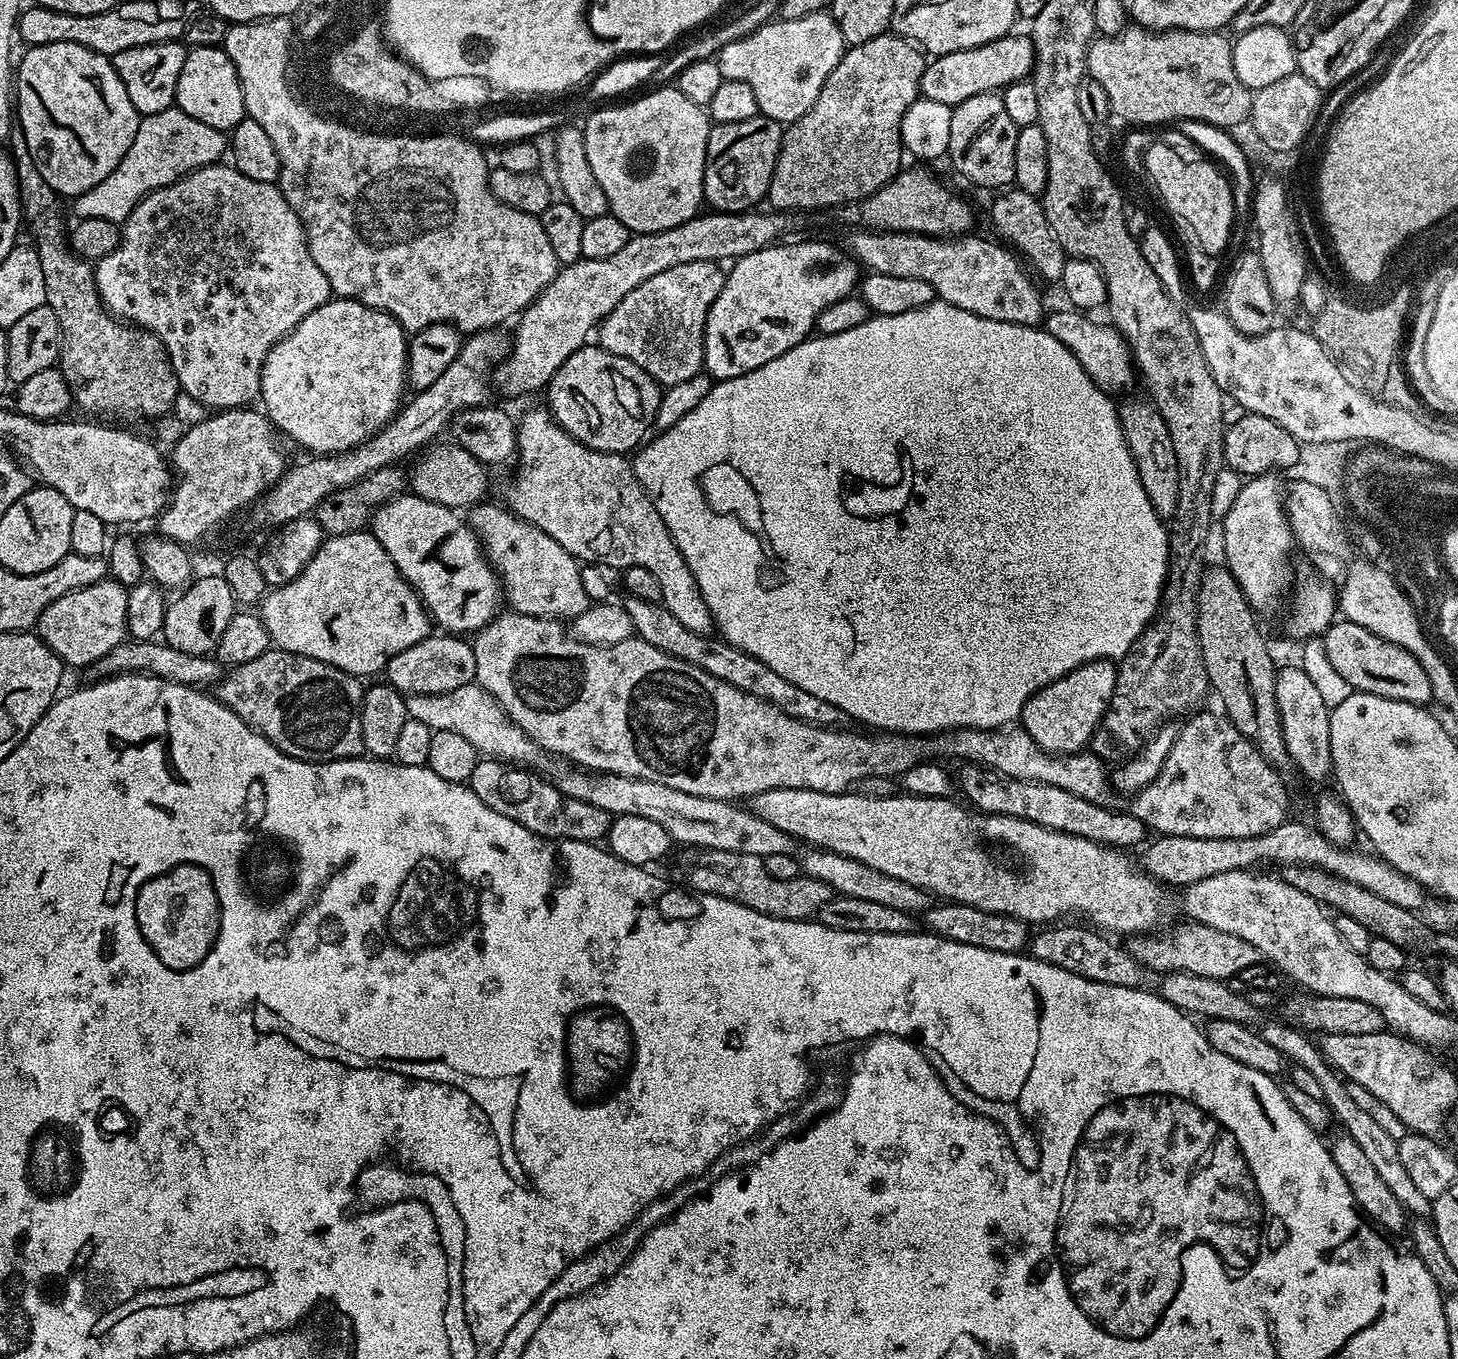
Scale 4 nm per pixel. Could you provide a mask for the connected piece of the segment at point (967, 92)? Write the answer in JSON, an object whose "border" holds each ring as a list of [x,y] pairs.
{"border":[[[1009,34],[970,50],[932,56],[924,65],[924,73],[920,79],[920,96],[945,103],[953,109],[966,102],[966,98],[974,98],[974,94],[999,93],[1014,81],[1031,77],[1034,63],[1031,39],[1027,35],[1016,35]]]}

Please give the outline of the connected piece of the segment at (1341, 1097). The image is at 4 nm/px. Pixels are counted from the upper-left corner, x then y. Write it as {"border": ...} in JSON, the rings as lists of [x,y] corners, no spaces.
{"border":[[[1268,1022],[1263,1027],[1261,1025],[1260,1033],[1265,1038],[1270,1046],[1277,1047],[1279,1052],[1285,1056],[1285,1059],[1300,1067],[1308,1069],[1309,1072],[1319,1081],[1322,1089],[1323,1100],[1331,1110],[1335,1121],[1344,1124],[1343,1131],[1350,1137],[1354,1138],[1358,1146],[1365,1153],[1365,1157],[1369,1159],[1369,1163],[1373,1163],[1374,1170],[1377,1171],[1381,1179],[1385,1179],[1386,1186],[1393,1191],[1394,1197],[1398,1198],[1398,1202],[1402,1203],[1407,1209],[1409,1215],[1420,1218],[1431,1215],[1432,1201],[1419,1192],[1418,1186],[1411,1181],[1410,1174],[1406,1171],[1406,1166],[1402,1163],[1402,1158],[1399,1157],[1398,1144],[1386,1133],[1381,1125],[1370,1114],[1367,1114],[1363,1109],[1359,1109],[1355,1105],[1354,1100],[1350,1098],[1347,1083],[1343,1080],[1338,1072],[1328,1063],[1324,1056],[1321,1055],[1319,1045],[1301,1029],[1283,1022]]]}

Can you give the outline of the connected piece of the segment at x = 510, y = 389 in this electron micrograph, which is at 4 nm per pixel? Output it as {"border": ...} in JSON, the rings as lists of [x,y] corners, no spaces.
{"border":[[[708,210],[682,222],[682,226],[674,226],[670,230],[629,235],[626,246],[622,246],[622,250],[618,250],[618,254],[610,258],[594,258],[593,260],[581,258],[575,264],[563,265],[557,271],[556,277],[540,291],[540,296],[534,298],[531,306],[525,308],[515,321],[515,324],[517,323],[516,337],[513,340],[511,337],[510,351],[496,365],[495,385],[498,388],[504,388],[510,396],[545,389],[552,381],[552,375],[558,370],[558,366],[562,366],[562,362],[566,362],[566,358],[570,358],[574,350],[584,347],[591,337],[588,335],[591,332],[593,335],[599,329],[600,321],[607,318],[610,310],[614,310],[614,306],[618,306],[618,302],[622,302],[622,298],[626,298],[626,294],[630,294],[634,286],[642,286],[646,278],[654,278],[654,274],[662,274],[662,270],[670,270],[670,266],[682,266],[682,262],[721,262],[720,260],[735,262],[741,256],[754,254],[758,250],[777,243],[783,237],[780,235],[788,228],[789,217],[776,210],[760,211]]]}

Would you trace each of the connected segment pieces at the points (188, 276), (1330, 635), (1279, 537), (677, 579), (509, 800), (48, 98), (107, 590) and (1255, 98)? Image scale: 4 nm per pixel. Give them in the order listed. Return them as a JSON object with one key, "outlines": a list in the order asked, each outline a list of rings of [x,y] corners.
{"outlines":[[[[221,162],[186,174],[181,180],[176,180],[170,186],[154,190],[149,196],[144,196],[138,206],[124,219],[120,229],[120,245],[110,254],[95,261],[94,264],[97,292],[103,307],[113,317],[137,328],[150,332],[161,340],[169,355],[170,362],[177,372],[181,393],[200,404],[205,404],[208,410],[227,410],[242,408],[253,403],[260,394],[260,379],[262,366],[266,362],[266,354],[286,334],[290,334],[306,318],[306,314],[314,314],[318,306],[333,299],[334,293],[330,282],[326,282],[326,274],[318,270],[314,258],[310,258],[310,246],[304,233],[298,214],[286,202],[276,184],[254,182],[254,178],[246,178],[231,163]]],[[[1343,618],[1333,622],[1322,633],[1322,639],[1326,658],[1330,658],[1334,670],[1350,682],[1353,690],[1391,700],[1409,700],[1421,706],[1432,700],[1430,678],[1426,678],[1422,662],[1418,662],[1410,650],[1402,650],[1402,646],[1394,646],[1394,642],[1386,642],[1378,638],[1378,634],[1370,634],[1370,630],[1362,630],[1362,626]]],[[[1269,474],[1245,479],[1241,489],[1238,490],[1234,506],[1230,507],[1230,512],[1222,519],[1225,560],[1223,563],[1229,574],[1238,582],[1253,612],[1261,617],[1276,611],[1283,602],[1285,605],[1286,593],[1294,582],[1294,579],[1292,580],[1294,537],[1292,527],[1288,525],[1288,515],[1284,512],[1286,492],[1282,484],[1280,488],[1280,478],[1279,475]]],[[[544,406],[519,417],[516,451],[520,465],[516,468],[516,484],[509,486],[506,501],[511,511],[526,523],[550,534],[550,538],[554,538],[554,542],[558,542],[558,546],[565,548],[577,561],[599,562],[608,570],[634,566],[650,570],[662,589],[660,604],[663,608],[670,610],[670,614],[674,614],[686,630],[694,630],[694,634],[707,636],[713,631],[714,621],[706,606],[706,598],[702,598],[702,590],[698,590],[698,582],[694,574],[690,574],[690,566],[686,566],[674,538],[670,538],[670,530],[666,530],[666,522],[662,522],[662,514],[658,514],[648,491],[638,482],[627,455],[599,452],[578,442],[552,419],[552,413]]],[[[477,759],[474,774],[470,774],[467,787],[478,798],[482,798],[482,802],[486,802],[490,810],[506,814],[506,818],[518,822],[518,826],[526,826],[526,830],[543,836],[545,840],[573,840],[594,844],[607,837],[614,819],[611,812],[562,794],[551,779],[543,780],[527,767],[509,766],[502,760]]],[[[50,42],[46,46],[31,46],[27,51],[28,53],[21,60],[19,57],[18,67],[14,72],[14,116],[18,121],[18,130],[26,138],[34,166],[37,167],[38,173],[45,182],[61,197],[78,197],[86,190],[98,186],[98,182],[102,182],[102,178],[106,178],[106,174],[110,174],[110,170],[114,170],[118,162],[122,162],[122,154],[130,150],[130,142],[134,142],[134,134],[138,134],[138,126],[142,117],[134,106],[134,102],[130,102],[130,94],[126,94],[126,86],[114,70],[109,57],[98,54],[86,46],[78,46],[78,42]]],[[[105,578],[62,594],[42,610],[34,629],[35,635],[65,665],[87,669],[101,660],[114,646],[125,643],[128,636],[126,598],[128,588],[116,580]]],[[[1296,71],[1278,82],[1273,82],[1270,86],[1262,86],[1252,93],[1252,120],[1255,131],[1262,138],[1266,145],[1272,150],[1297,150],[1304,139],[1309,139],[1312,127],[1320,117],[1320,108],[1324,104],[1325,93],[1310,78],[1306,78],[1301,72]]]]}

